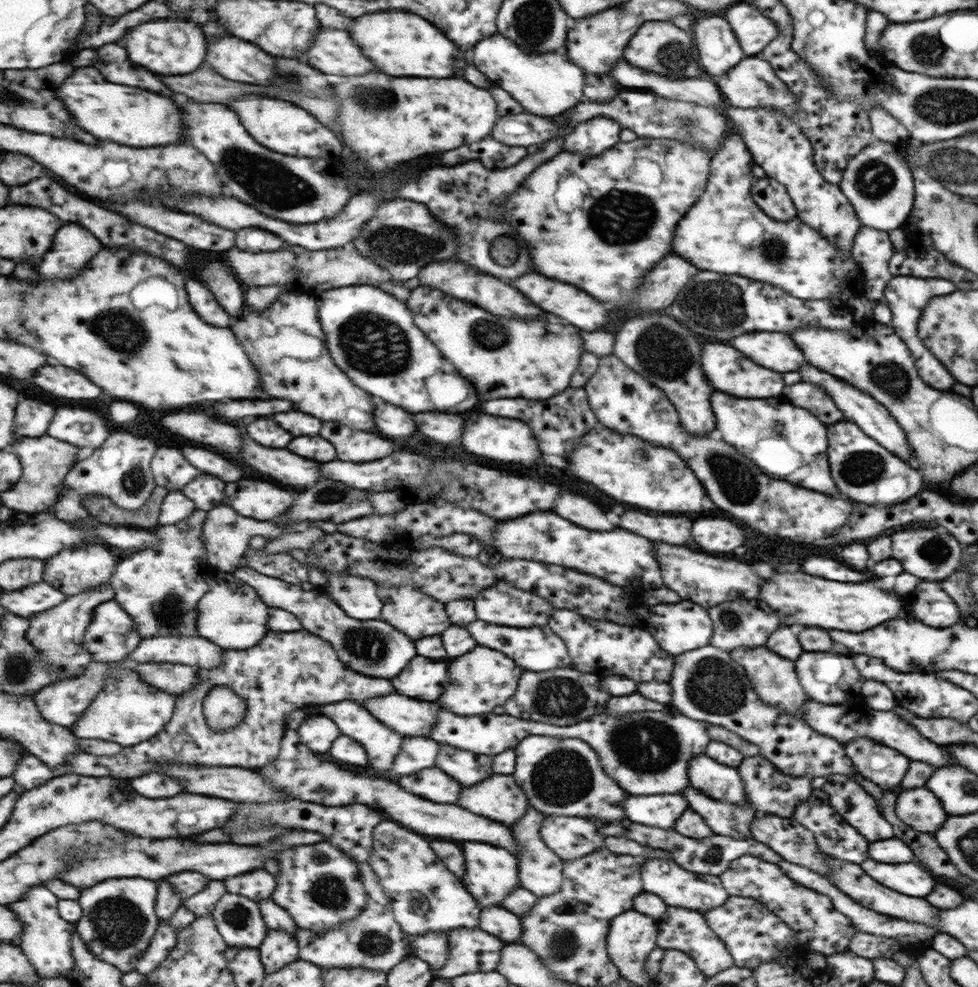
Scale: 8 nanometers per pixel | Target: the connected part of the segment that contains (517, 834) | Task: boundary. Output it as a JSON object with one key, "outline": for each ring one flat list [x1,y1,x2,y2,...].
{"outline":[[530,806,526,814,514,826,510,826,512,835,521,846,521,850,516,854,519,858,520,886,540,897,552,896,560,892,564,882,564,873,562,873,564,861,541,840,541,826,545,817,544,813]]}

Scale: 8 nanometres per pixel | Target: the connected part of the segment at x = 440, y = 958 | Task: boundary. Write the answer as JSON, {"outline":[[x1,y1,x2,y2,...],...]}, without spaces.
{"outline":[[428,933,408,936,410,955,424,960,431,966,431,970,438,970,448,962,450,943,446,933]]}

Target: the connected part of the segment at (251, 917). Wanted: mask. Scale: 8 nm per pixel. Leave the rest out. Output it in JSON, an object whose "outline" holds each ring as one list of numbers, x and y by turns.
{"outline":[[228,892,214,915,227,943,239,949,260,948,271,930,262,913,262,905,238,894]]}

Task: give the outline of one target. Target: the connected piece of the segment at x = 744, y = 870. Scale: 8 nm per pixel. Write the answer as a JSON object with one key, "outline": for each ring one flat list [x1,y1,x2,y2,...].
{"outline":[[754,856,740,858,740,862,732,866,732,870,728,872,724,870,719,877,730,896,756,899,764,903,774,915,780,917,792,929,799,952,809,949,828,956,846,951,854,934,859,931,846,915,834,908,828,896,794,882,778,866,762,862]]}

